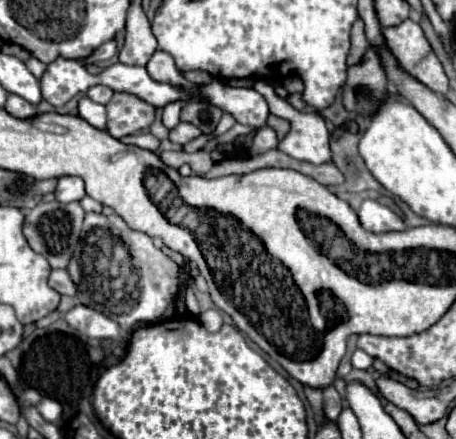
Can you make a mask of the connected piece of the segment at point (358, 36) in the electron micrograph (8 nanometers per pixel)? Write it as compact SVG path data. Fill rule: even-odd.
M360 18L354 22L350 38L352 38L352 48L350 48L350 54L348 54L348 66L358 64L362 60L362 56L366 54L368 46L370 46L368 40L366 40L366 34L364 34L364 22Z

